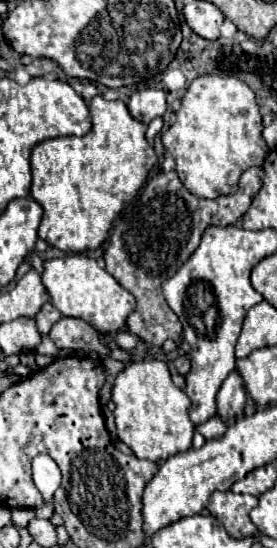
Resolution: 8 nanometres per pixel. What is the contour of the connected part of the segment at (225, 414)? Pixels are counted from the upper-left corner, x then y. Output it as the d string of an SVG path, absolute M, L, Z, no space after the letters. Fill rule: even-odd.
M231 372L217 392L217 414L223 420L235 420L243 416L247 394L237 372Z

